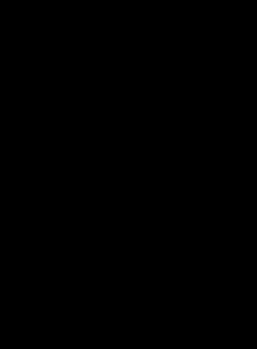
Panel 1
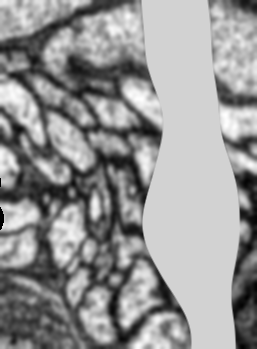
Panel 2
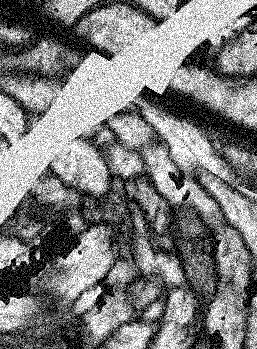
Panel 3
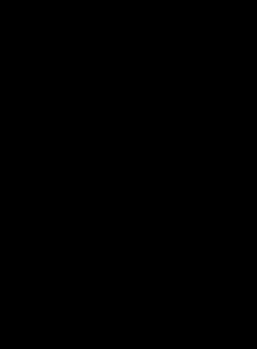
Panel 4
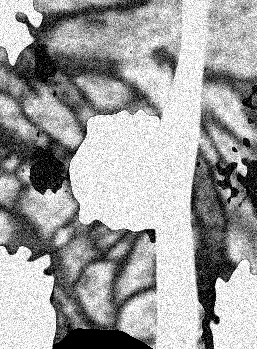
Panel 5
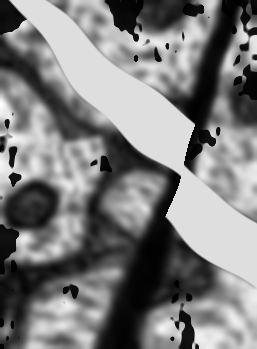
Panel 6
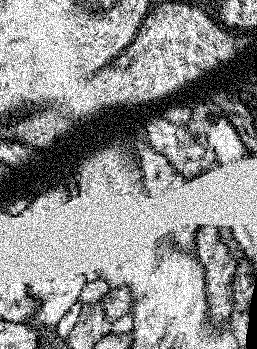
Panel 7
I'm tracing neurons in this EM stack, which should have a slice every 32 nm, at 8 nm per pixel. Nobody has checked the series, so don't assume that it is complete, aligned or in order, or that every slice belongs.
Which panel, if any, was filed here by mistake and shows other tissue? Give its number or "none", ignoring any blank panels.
6

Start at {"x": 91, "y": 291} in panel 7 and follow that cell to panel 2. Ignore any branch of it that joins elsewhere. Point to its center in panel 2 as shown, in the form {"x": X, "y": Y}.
{"x": 88, "y": 250}

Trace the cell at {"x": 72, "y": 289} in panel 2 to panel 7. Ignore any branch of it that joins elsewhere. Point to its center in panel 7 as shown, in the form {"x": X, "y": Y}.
{"x": 91, "y": 325}

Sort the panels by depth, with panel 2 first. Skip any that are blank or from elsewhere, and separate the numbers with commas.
2, 5, 3, 7

